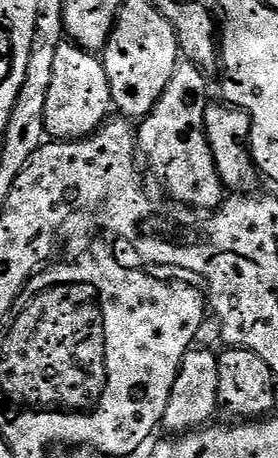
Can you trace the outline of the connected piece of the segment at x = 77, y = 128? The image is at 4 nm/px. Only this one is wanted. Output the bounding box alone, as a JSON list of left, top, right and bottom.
[46,42,112,140]

